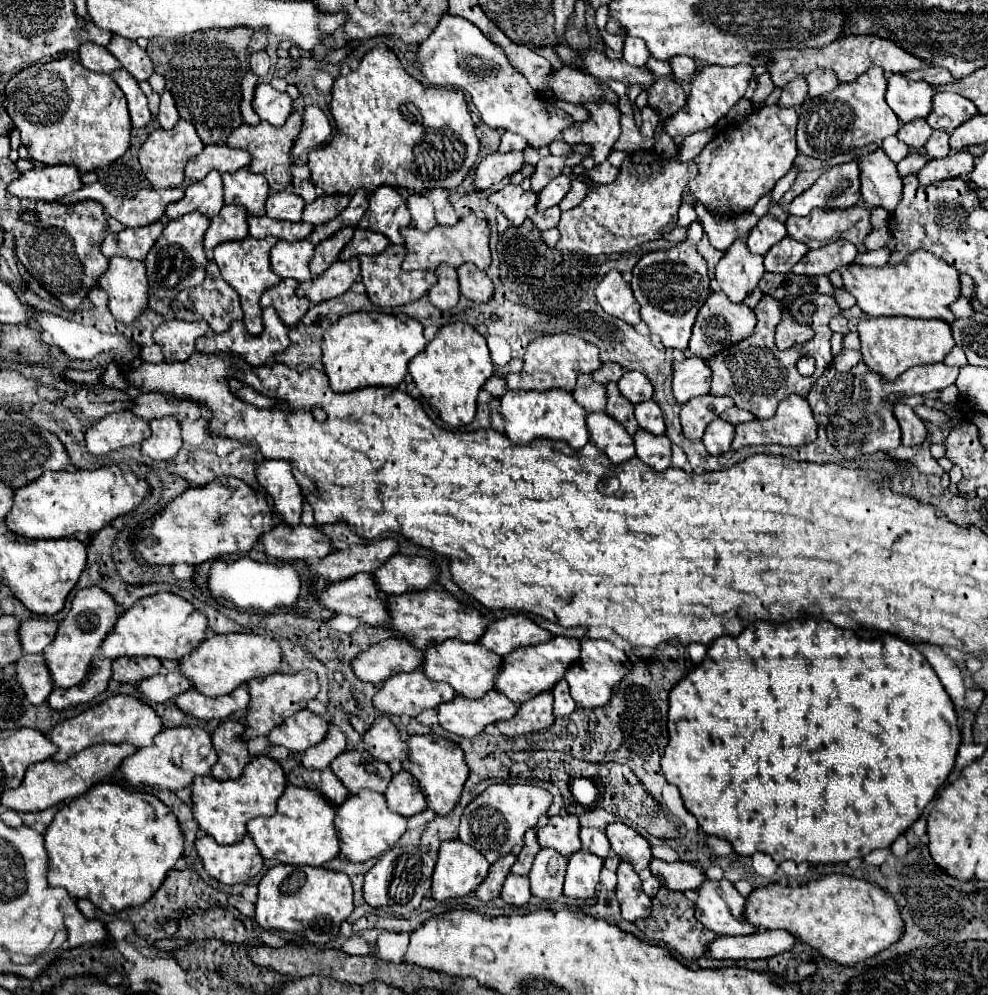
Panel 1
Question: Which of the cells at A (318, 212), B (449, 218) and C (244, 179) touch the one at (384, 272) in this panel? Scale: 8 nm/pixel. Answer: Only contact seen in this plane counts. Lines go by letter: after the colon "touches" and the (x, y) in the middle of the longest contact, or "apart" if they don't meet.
A: apart
B: apart
C: apart

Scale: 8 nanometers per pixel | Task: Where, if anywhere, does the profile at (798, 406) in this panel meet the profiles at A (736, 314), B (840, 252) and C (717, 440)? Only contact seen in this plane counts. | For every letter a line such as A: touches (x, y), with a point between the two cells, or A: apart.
A: apart
B: apart
C: touches (732, 438)

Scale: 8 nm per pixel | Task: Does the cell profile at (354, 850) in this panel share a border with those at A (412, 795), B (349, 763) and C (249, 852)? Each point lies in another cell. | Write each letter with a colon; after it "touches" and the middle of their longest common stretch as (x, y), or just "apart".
A: touches (392, 810)
B: touches (367, 789)
C: apart

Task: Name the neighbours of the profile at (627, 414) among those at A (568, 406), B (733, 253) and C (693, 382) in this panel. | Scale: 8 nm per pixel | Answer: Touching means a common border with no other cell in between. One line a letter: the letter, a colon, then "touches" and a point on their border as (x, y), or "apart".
A: apart
B: apart
C: apart

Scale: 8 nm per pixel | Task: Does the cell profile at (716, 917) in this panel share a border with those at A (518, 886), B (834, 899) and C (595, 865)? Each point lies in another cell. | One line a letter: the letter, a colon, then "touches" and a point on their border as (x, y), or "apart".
A: apart
B: touches (751, 923)
C: apart

